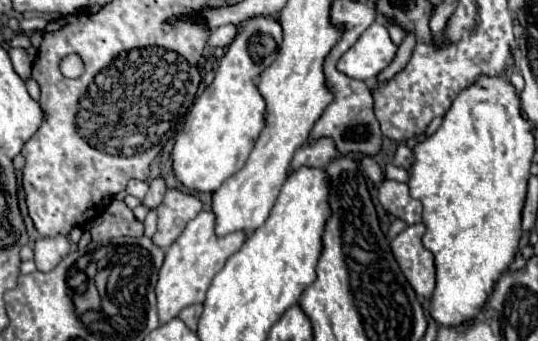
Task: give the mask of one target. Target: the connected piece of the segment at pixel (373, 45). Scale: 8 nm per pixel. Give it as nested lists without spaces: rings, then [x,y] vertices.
[[[373,22],[361,38],[339,58],[337,70],[355,80],[373,80],[395,58],[397,46],[383,22]]]

